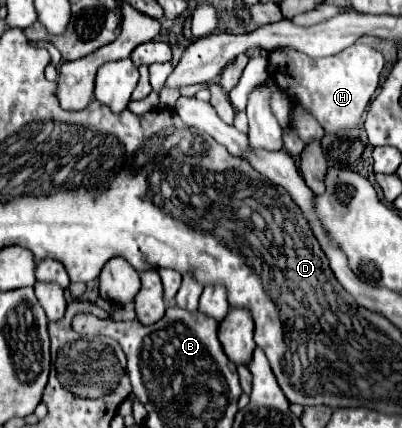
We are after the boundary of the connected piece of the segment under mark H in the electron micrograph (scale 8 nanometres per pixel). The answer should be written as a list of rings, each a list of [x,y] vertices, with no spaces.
[[[355,43],[337,55],[311,59],[297,49],[283,47],[269,55],[269,75],[275,83],[295,101],[305,105],[325,131],[343,135],[347,129],[357,127],[371,95],[379,85],[383,69],[383,55],[363,43]]]

